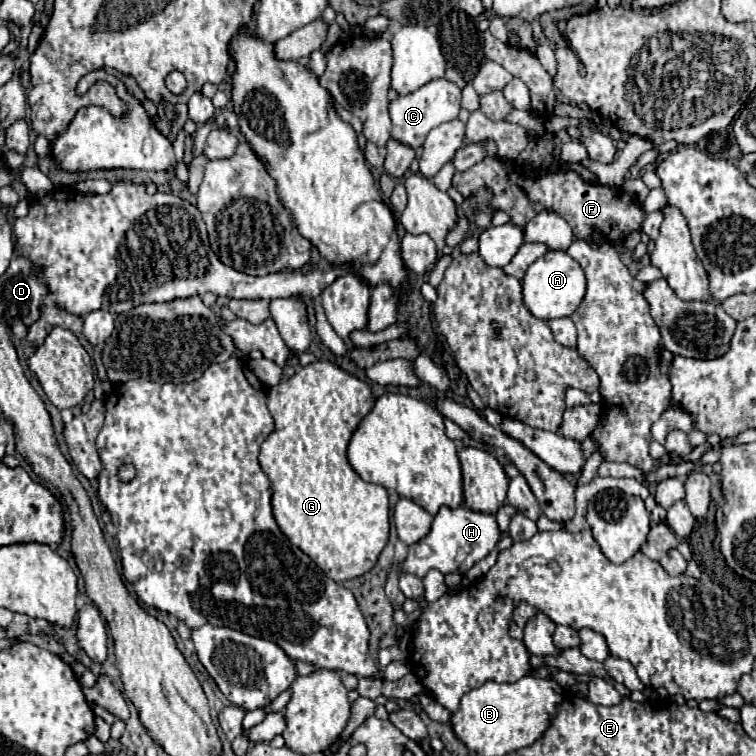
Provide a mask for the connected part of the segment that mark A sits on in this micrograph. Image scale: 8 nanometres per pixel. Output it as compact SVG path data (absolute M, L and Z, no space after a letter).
M550 250L546 256L538 258L522 278L524 290L524 304L526 308L540 320L554 320L572 316L574 310L580 306L586 294L586 278L580 264L568 256L564 250Z

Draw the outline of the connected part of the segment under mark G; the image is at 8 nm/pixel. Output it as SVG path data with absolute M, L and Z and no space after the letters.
M314 362L290 380L282 380L268 390L268 410L276 422L276 430L264 440L260 448L260 466L272 480L272 510L280 530L286 538L308 554L320 570L334 582L358 578L374 568L382 548L388 542L390 504L384 486L364 482L350 466L346 450L350 438L364 416L370 414L374 398L370 386L330 362Z

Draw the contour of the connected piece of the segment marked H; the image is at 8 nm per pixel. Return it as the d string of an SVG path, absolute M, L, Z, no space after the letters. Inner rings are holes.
M464 504L458 506L456 510L448 510L444 506L434 516L430 534L424 536L420 542L410 546L408 558L404 560L402 570L404 572L412 572L412 574L416 574L420 578L424 578L426 572L432 570L432 568L440 570L442 574L448 574L448 572L464 574L476 562L486 558L498 546L500 540L502 540L502 534L500 534L500 528L496 524L496 516L494 514L474 512L468 506L464 506ZM458 556L462 556L460 562L458 562Z

